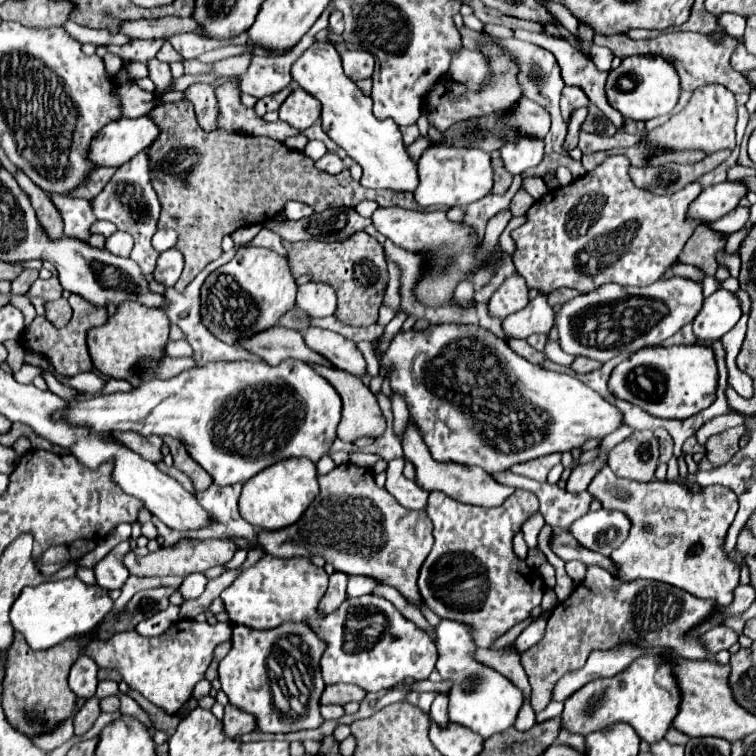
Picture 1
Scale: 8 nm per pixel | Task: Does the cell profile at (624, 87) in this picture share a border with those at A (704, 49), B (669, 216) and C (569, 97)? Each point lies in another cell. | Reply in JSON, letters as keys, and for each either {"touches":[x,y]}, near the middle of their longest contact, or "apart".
{"A":{"touches":[664,59]},"B":"apart","C":"apart"}

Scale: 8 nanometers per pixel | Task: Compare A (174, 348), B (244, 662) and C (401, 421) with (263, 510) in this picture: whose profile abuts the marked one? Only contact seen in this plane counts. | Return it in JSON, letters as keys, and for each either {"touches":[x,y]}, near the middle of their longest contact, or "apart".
{"A":"apart","B":"apart","C":"apart"}

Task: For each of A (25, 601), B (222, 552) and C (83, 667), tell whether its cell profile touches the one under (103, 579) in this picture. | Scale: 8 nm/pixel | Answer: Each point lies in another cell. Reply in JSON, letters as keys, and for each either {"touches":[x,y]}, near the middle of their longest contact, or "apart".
{"A":{"touches":[102,586]},"B":{"touches":[124,564]},"C":"apart"}

